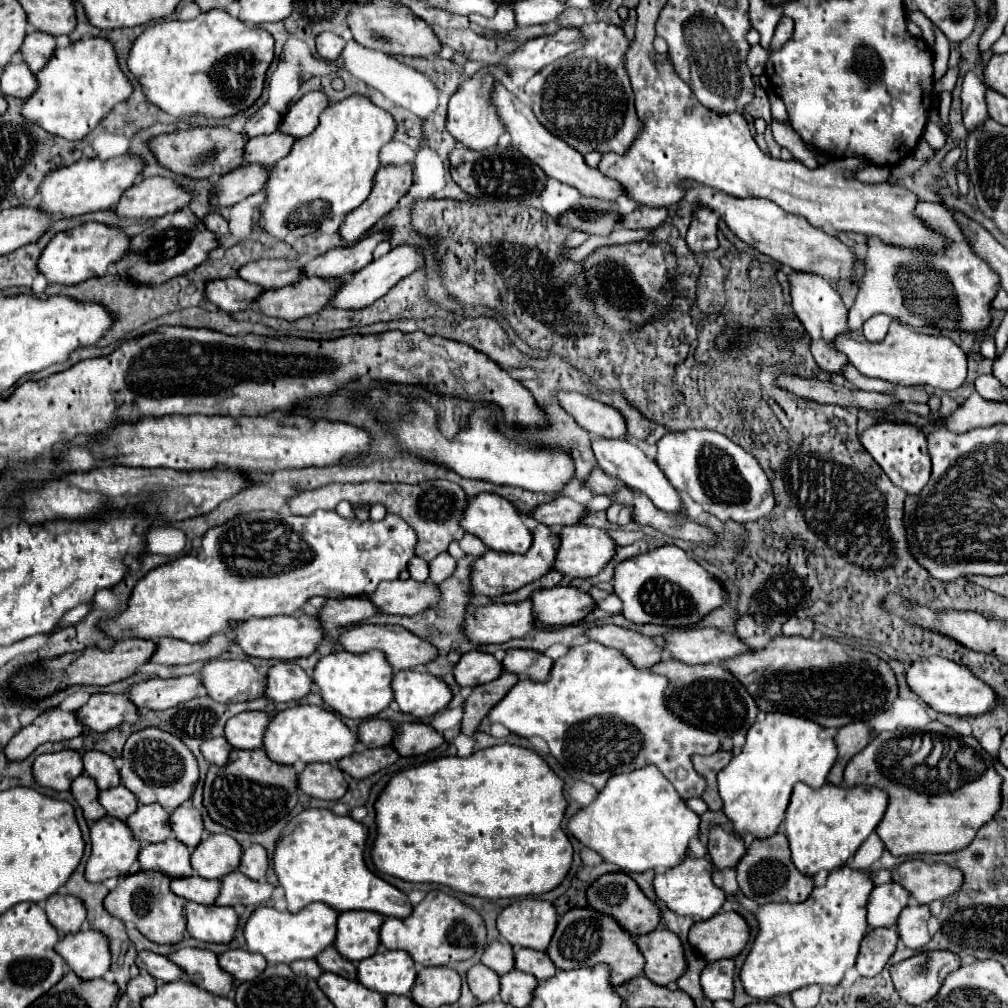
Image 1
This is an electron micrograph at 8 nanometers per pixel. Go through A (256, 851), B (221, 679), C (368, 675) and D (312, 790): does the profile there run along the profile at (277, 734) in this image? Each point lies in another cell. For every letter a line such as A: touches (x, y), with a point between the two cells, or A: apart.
A: apart
B: apart
C: touches (333, 712)
D: touches (318, 761)

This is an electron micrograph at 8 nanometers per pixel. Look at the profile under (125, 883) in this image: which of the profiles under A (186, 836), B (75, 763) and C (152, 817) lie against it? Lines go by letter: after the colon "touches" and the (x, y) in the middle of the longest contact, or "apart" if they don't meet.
A: apart
B: apart
C: apart

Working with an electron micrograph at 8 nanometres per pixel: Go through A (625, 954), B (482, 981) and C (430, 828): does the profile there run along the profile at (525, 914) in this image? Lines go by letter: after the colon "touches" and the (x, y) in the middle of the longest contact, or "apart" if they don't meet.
A: touches (553, 933)
B: apart
C: touches (521, 897)

